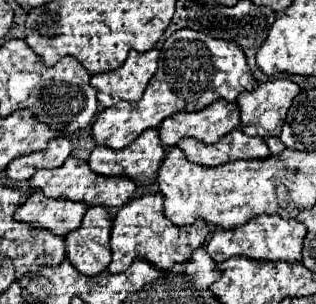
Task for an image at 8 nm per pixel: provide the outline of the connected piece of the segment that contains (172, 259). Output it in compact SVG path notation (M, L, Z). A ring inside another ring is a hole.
M161 193L143 195L139 199L129 201L127 205L123 205L113 221L113 233L111 233L113 259L107 267L107 271L109 273L123 273L129 269L129 265L135 259L145 259L153 267L169 271L175 263L189 261L193 251L205 245L207 235L209 235L209 231L199 231L197 225L189 225L189 227L173 225L163 213Z

